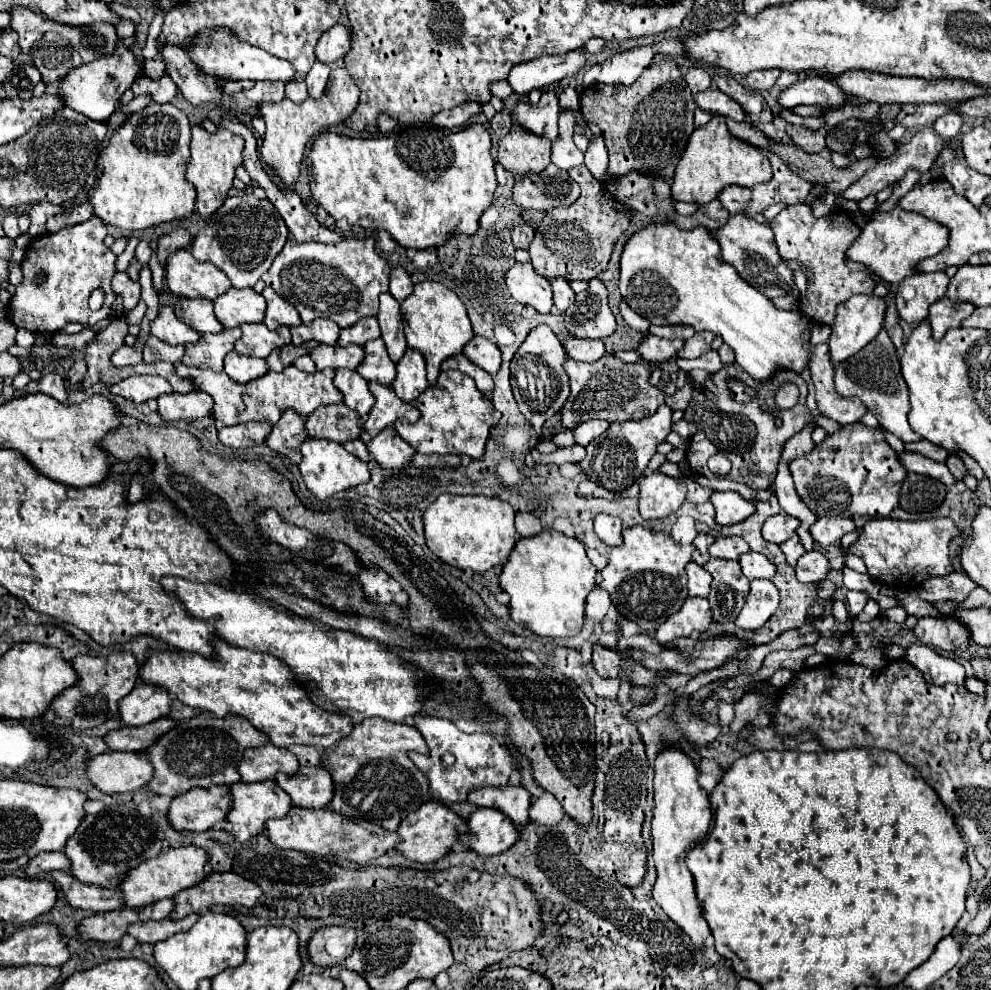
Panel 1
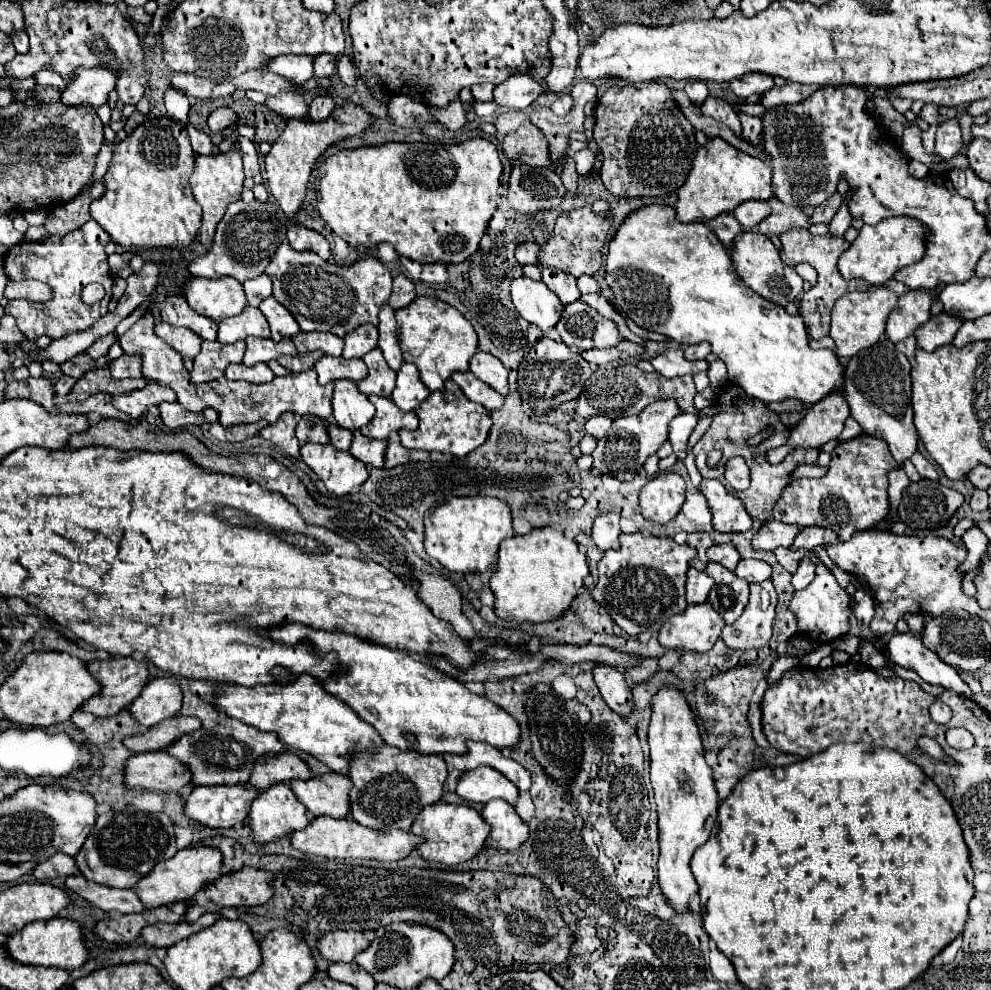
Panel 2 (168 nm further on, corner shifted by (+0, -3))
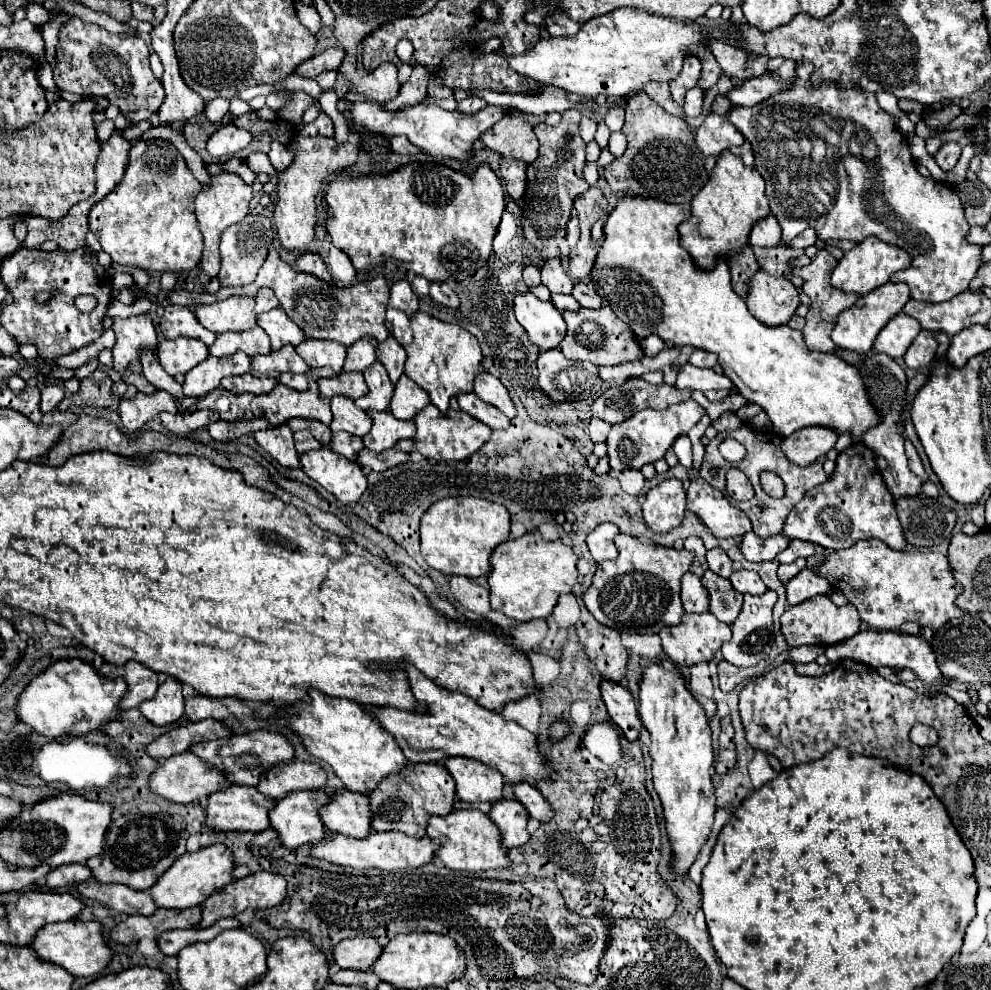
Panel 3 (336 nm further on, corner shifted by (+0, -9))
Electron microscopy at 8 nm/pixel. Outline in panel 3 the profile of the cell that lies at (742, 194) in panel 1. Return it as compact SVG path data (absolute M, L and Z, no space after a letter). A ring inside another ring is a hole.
M773 214L765 216L763 220L757 220L751 228L751 234L749 234L749 242L753 246L773 246L777 244L781 238L781 228L779 228L779 222Z

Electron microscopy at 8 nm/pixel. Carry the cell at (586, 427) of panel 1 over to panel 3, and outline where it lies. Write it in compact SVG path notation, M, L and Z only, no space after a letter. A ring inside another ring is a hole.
M591 418L589 422L589 436L593 442L605 442L607 434L609 434L609 428L611 424L609 422L603 422L599 418Z

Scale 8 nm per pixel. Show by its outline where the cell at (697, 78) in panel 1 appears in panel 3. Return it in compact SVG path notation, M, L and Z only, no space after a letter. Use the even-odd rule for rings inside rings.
M691 88L691 90L687 92L687 96L685 96L683 108L685 108L685 114L687 114L689 118L697 118L697 116L701 114L701 108L703 108L703 90Z

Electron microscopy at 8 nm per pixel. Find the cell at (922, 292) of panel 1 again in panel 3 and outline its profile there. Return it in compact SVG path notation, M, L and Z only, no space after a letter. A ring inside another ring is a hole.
M899 312L881 328L881 332L875 338L873 350L899 358L907 352L909 344L919 332L921 332L919 320L915 320L913 316L905 316L905 312Z

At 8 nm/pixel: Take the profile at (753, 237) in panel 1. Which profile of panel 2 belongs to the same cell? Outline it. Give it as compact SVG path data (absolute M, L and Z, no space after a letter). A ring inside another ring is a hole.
M755 232L741 234L735 242L735 248L731 250L731 260L733 260L733 266L735 266L737 274L741 276L741 280L751 290L755 290L761 298L765 298L777 306L787 306L789 302L795 302L797 294L803 290L803 280L799 278L799 274L781 260L773 242L761 234L755 234Z

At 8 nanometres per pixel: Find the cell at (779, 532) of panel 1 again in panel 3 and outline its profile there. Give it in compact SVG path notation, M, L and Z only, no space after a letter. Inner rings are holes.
M749 532L743 536L741 552L749 562L767 562L767 560L775 560L775 556L781 550L785 550L787 544L789 544L789 538L783 534L759 538L755 532Z

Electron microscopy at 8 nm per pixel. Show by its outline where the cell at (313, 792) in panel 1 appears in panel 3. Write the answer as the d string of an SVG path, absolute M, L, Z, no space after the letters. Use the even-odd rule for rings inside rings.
M337 790L319 810L319 818L331 832L365 838L369 834L369 798L351 790Z

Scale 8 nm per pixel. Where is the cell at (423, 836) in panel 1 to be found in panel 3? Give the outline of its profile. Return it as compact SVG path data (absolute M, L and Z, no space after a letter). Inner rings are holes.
M453 810L447 816L431 816L427 826L427 836L437 838L441 848L435 856L449 868L449 870L489 870L489 868L503 868L509 866L507 852L501 848L501 838L497 826L489 820L487 814L479 810Z

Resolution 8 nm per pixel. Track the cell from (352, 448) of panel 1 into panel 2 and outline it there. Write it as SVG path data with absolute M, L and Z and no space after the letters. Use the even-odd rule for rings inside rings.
M327 422L325 426L327 426L327 430L329 430L329 442L331 442L335 448L339 448L339 450L349 450L351 438L353 438L351 430L345 430L345 428L337 426L335 422L331 422L331 424Z

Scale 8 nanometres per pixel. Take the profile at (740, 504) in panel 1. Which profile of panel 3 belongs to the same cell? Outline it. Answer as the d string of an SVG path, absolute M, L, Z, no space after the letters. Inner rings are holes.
M699 476L691 478L687 488L687 510L697 514L717 538L735 538L751 530L745 512L735 508L719 490L711 488Z

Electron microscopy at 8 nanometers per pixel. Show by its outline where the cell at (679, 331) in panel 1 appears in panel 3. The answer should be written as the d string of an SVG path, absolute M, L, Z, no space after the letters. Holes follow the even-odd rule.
M577 282L575 288L573 288L573 296L577 298L577 302L583 306L583 308L593 308L593 310L599 310L603 306L603 300L601 296L597 294L597 290L587 284L587 282Z

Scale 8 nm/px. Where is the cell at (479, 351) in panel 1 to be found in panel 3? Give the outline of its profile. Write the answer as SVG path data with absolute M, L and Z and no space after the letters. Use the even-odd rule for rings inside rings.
M481 370L479 376L475 376L475 390L473 392L483 402L499 408L507 418L515 416L515 406L507 394L507 388L495 376L491 376L487 370Z

